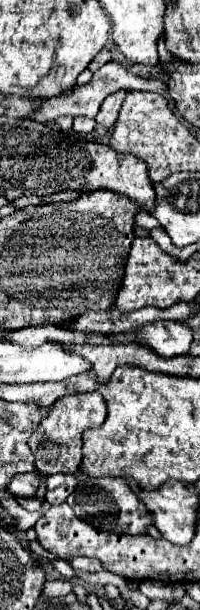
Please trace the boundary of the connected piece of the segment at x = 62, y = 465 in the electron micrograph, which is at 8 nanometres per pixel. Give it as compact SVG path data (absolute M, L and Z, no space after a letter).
M98 391L66 395L58 399L28 439L28 445L36 455L34 461L36 469L46 477L54 473L78 473L78 467L82 463L82 433L84 429L100 427L104 419L106 419L106 403Z

